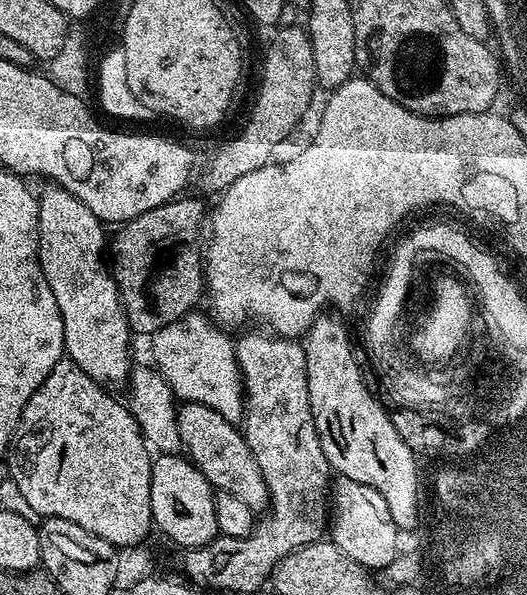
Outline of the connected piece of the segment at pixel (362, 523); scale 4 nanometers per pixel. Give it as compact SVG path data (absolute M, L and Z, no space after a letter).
M336 475L329 493L329 508L333 513L329 520L329 539L345 555L353 558L353 562L368 570L382 570L400 551L401 530L393 522L385 498L381 498L373 486Z

